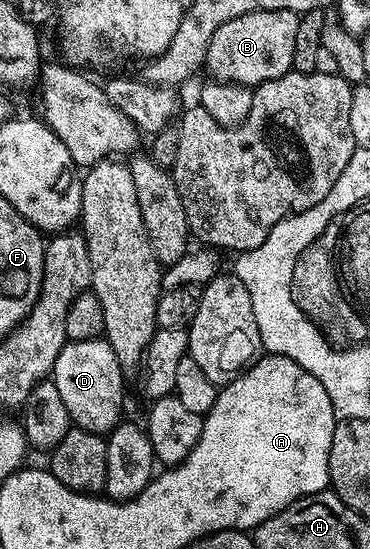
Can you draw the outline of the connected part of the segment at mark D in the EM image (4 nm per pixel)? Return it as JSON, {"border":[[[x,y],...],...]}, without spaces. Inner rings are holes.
{"border":[[[105,338],[67,342],[52,372],[52,381],[56,389],[60,389],[71,424],[77,430],[91,431],[103,437],[109,436],[124,419],[122,402],[126,399],[126,383],[122,378],[124,372],[120,361]]]}

